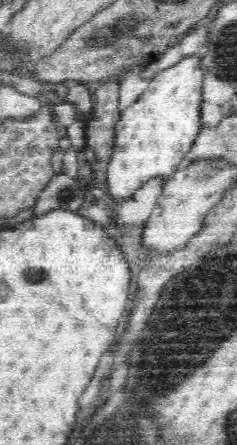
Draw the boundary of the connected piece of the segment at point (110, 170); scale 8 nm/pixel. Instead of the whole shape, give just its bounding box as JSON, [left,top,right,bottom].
[105,53,206,202]

